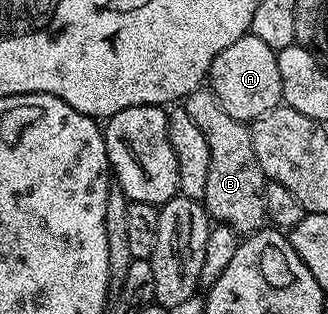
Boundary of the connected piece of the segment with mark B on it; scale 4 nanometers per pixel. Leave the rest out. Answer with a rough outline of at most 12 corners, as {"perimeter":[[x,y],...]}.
{"perimeter":[[208,87],[185,97],[211,150],[205,211],[262,227],[267,183],[250,125]]}

